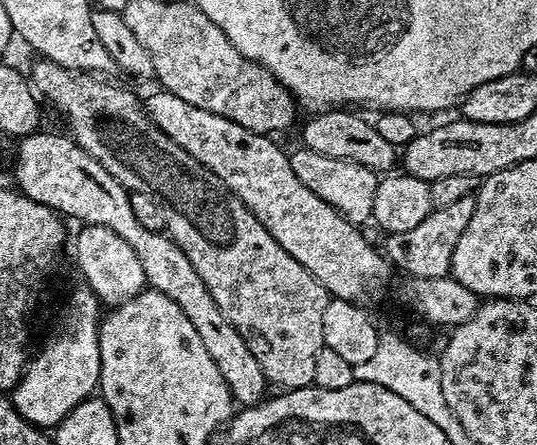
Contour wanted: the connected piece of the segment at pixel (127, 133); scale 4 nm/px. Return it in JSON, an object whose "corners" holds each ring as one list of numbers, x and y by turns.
{"corners":[[36,59,30,72,33,90,45,102,48,100,56,104,57,111,72,128,70,136,73,141,94,155,94,159,98,159,98,163,102,163,102,167,106,167,106,171,110,171,110,175,114,175,114,179,118,179,125,189,132,193,154,195,154,199,158,199,162,215,166,215,164,229,168,236,186,255,186,259,190,259,194,271,198,271,222,315,226,315,238,335,242,335,246,347,250,347,254,359,258,359,265,378,271,384,273,381,280,385,276,387,284,391,312,384,318,351,325,348,322,315,330,300,328,290,317,277,306,271,306,267,302,267,302,263,298,263,298,259,286,255,286,251,278,247,274,235,270,235,270,231,266,231,266,227,254,219,250,207,246,207,246,203,242,203,234,191,227,189,218,175,202,167,202,163,198,163,190,151,182,151,182,147,178,147,178,143,174,143,166,131,162,131,148,118,141,98,136,98,126,86,115,85,108,80,112,79,94,73,79,73,76,69,67,69,43,59]]}

